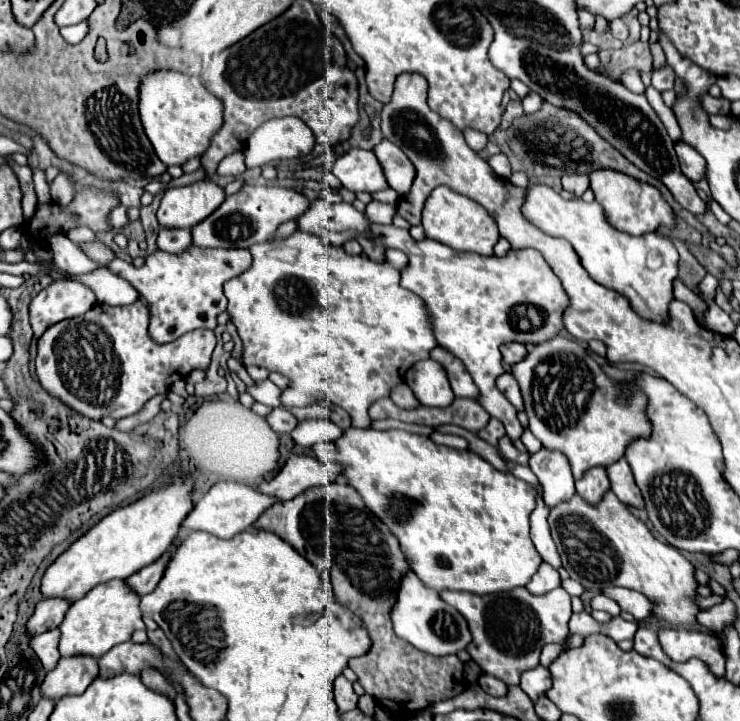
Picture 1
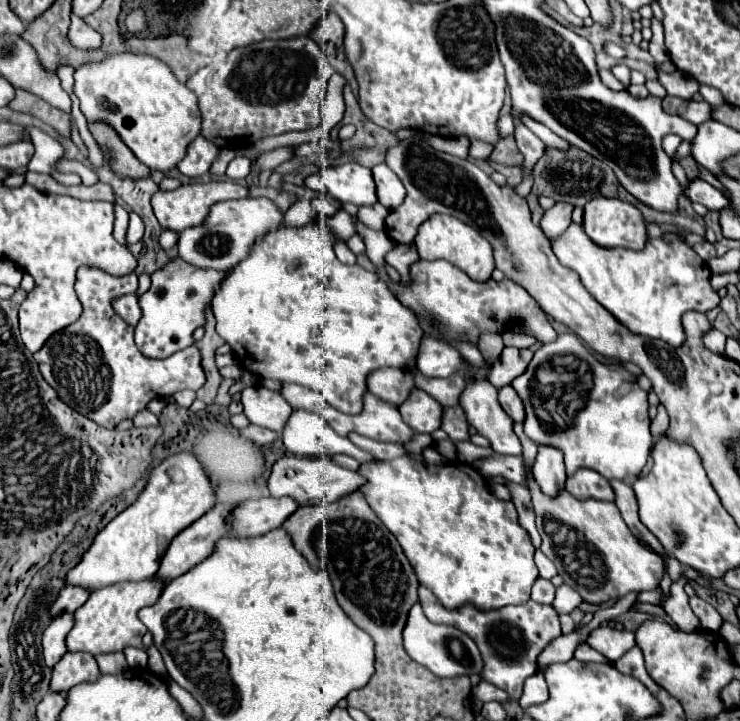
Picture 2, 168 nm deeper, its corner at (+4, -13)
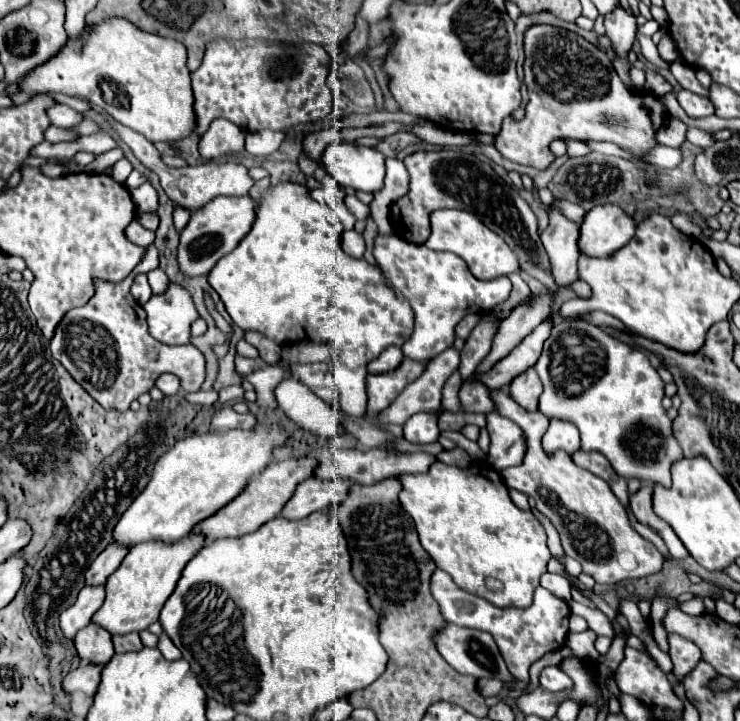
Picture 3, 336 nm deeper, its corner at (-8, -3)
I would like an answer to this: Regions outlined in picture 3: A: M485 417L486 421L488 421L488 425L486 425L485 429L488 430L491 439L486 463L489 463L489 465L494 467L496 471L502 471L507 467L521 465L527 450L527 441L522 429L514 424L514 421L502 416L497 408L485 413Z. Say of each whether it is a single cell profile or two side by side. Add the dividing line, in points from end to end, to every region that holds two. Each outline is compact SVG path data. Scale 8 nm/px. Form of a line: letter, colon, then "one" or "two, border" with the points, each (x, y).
A: one

